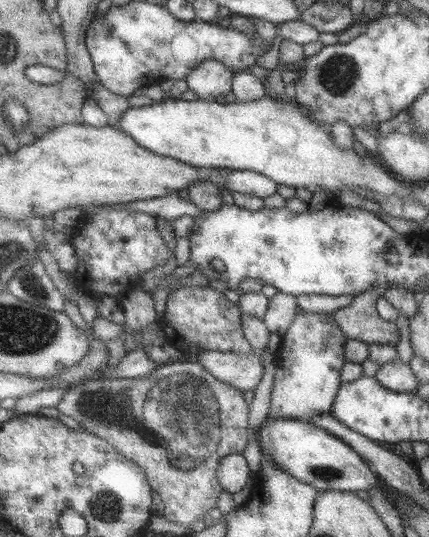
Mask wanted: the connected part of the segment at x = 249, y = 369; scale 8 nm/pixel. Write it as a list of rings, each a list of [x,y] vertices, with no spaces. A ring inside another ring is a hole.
[[[207,351],[202,352],[199,358],[211,375],[241,391],[255,389],[263,377],[260,353],[239,356],[232,352]]]

